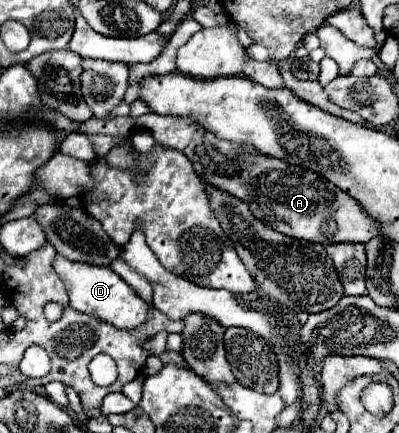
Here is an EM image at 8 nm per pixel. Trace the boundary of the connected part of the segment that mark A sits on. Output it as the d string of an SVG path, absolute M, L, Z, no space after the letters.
M147 113L137 119L117 117L111 121L101 121L93 117L81 123L79 131L87 135L105 133L115 137L119 135L127 137L127 131L133 131L137 127L147 127L157 143L183 151L191 159L199 179L203 179L213 187L219 187L221 191L235 195L237 199L247 201L253 215L259 221L267 223L269 227L273 227L283 235L321 245L343 243L343 241L367 243L369 239L379 235L379 227L365 211L361 211L359 203L355 203L355 199L339 191L339 187L335 187L321 175L291 165L283 159L273 159L269 155L263 155L251 143L223 141L215 137L211 131L203 129L199 123L193 123L191 119L171 117L171 115L161 117L157 113Z

